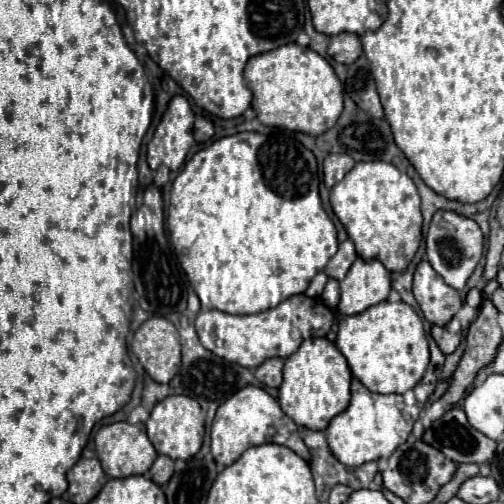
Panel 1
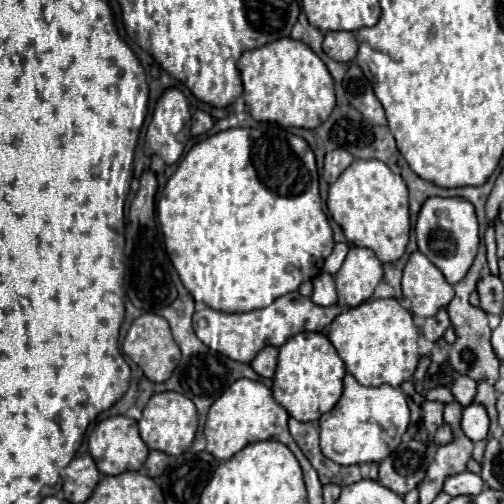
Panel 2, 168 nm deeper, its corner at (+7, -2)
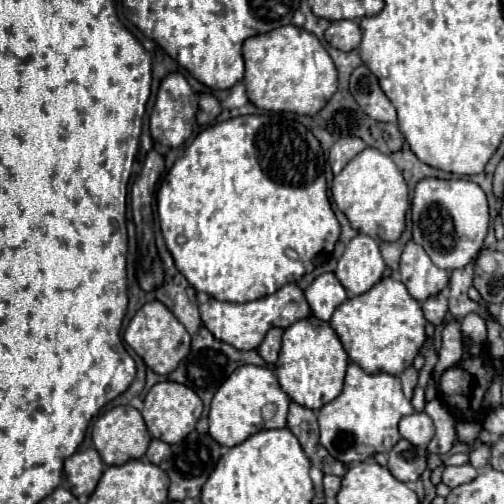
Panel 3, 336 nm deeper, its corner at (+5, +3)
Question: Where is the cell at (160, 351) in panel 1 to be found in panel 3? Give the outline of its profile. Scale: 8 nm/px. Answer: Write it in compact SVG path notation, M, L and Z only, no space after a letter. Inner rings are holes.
M159 301L145 303L135 313L135 317L129 321L129 325L125 329L123 339L145 361L145 365L149 369L153 369L155 373L159 373L159 375L169 375L171 371L175 371L175 367L179 365L179 361L189 353L189 343L191 343L191 337L185 331L185 327Z

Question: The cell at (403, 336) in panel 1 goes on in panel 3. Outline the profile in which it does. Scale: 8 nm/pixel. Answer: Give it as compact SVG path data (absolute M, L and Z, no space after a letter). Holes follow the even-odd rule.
M393 277L381 279L373 289L353 299L341 303L333 317L331 327L339 335L345 353L353 363L359 363L363 371L375 375L385 371L389 375L399 375L413 365L425 343L425 317L421 305L407 293L405 285Z

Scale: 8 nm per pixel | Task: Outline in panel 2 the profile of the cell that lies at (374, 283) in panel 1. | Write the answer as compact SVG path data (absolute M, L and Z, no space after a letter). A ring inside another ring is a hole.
M351 246L349 254L335 274L341 306L359 306L365 302L383 278L383 264L369 248Z

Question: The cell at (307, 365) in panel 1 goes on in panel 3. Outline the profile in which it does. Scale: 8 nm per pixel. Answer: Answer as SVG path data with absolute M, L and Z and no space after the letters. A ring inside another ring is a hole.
M307 317L285 329L279 361L275 365L275 375L279 379L281 389L289 395L291 401L317 411L319 407L331 403L331 399L335 399L339 391L343 391L347 365L349 357L343 351L343 345L337 333L329 327L329 323L323 323L315 317Z

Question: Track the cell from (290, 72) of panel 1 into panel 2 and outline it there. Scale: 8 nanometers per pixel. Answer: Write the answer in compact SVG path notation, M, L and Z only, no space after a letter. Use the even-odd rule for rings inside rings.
M279 38L255 50L243 52L237 62L243 78L243 98L257 122L275 122L293 128L317 128L335 108L333 78L323 60L301 40Z

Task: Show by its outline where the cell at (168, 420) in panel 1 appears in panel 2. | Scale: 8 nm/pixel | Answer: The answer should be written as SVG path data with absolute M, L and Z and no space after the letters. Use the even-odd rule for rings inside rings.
M179 392L153 394L143 408L143 418L139 420L139 432L141 432L143 442L149 446L149 450L161 450L165 454L177 456L185 450L189 450L189 446L195 438L195 432L197 432L195 404Z

